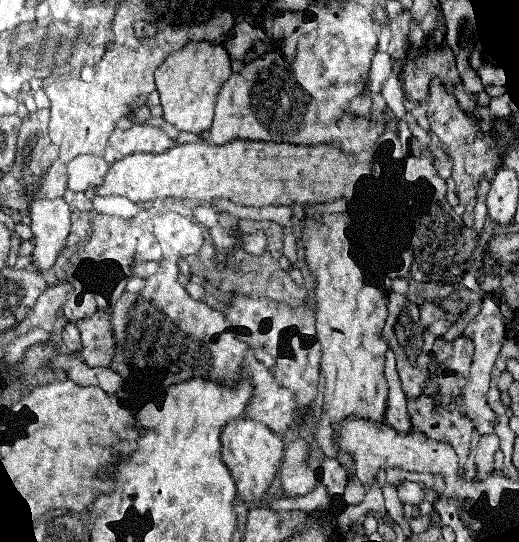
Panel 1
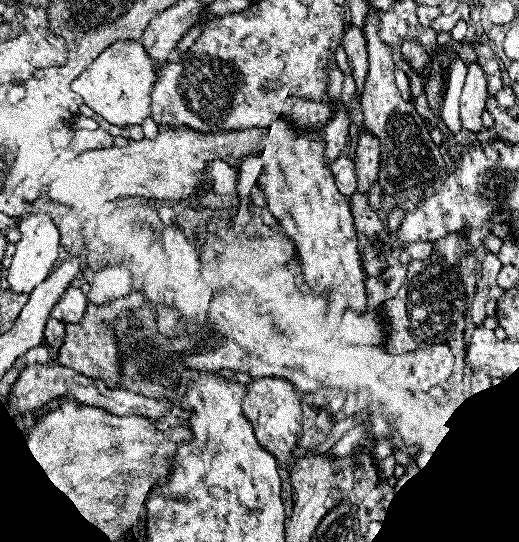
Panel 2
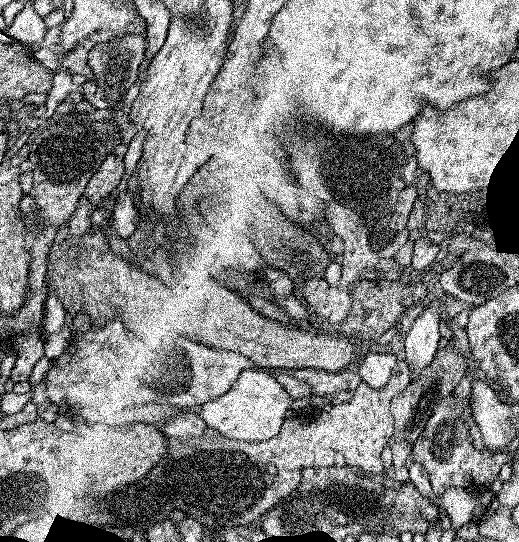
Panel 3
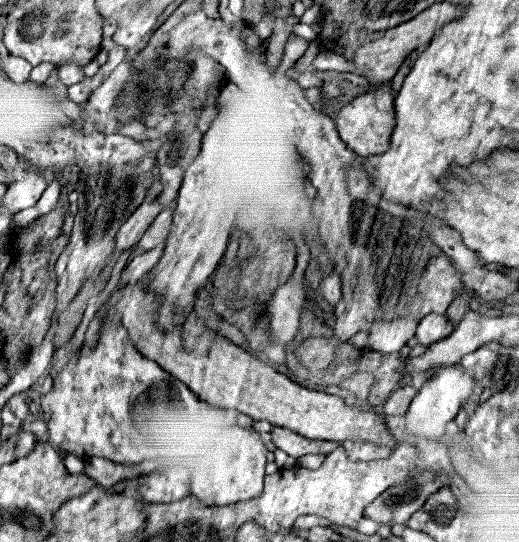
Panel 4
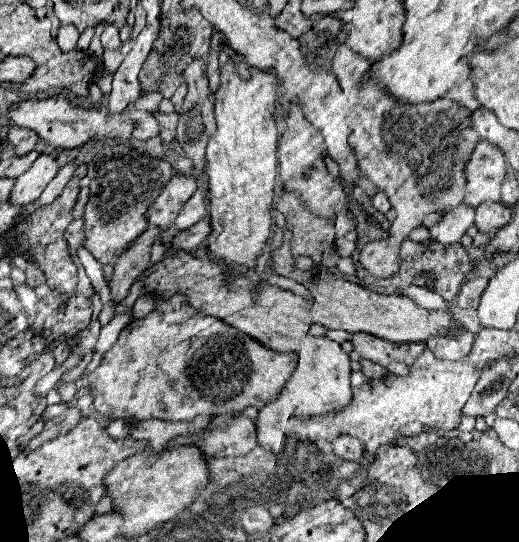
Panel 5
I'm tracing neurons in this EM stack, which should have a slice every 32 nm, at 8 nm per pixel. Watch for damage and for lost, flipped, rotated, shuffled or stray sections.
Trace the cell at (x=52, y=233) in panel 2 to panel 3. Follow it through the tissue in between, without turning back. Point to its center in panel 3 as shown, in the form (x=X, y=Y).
(x=422, y=343)

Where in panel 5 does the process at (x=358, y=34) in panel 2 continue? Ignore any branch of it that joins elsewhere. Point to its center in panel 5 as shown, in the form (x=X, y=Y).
(x=131, y=265)

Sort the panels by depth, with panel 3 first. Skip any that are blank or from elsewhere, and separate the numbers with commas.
3, 1, 5, 4, 2

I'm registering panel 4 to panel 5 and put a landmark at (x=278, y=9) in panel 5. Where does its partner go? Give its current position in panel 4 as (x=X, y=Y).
(x=293, y=59)

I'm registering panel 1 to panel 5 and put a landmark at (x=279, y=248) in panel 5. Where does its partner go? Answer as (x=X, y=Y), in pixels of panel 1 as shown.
(x=286, y=248)

